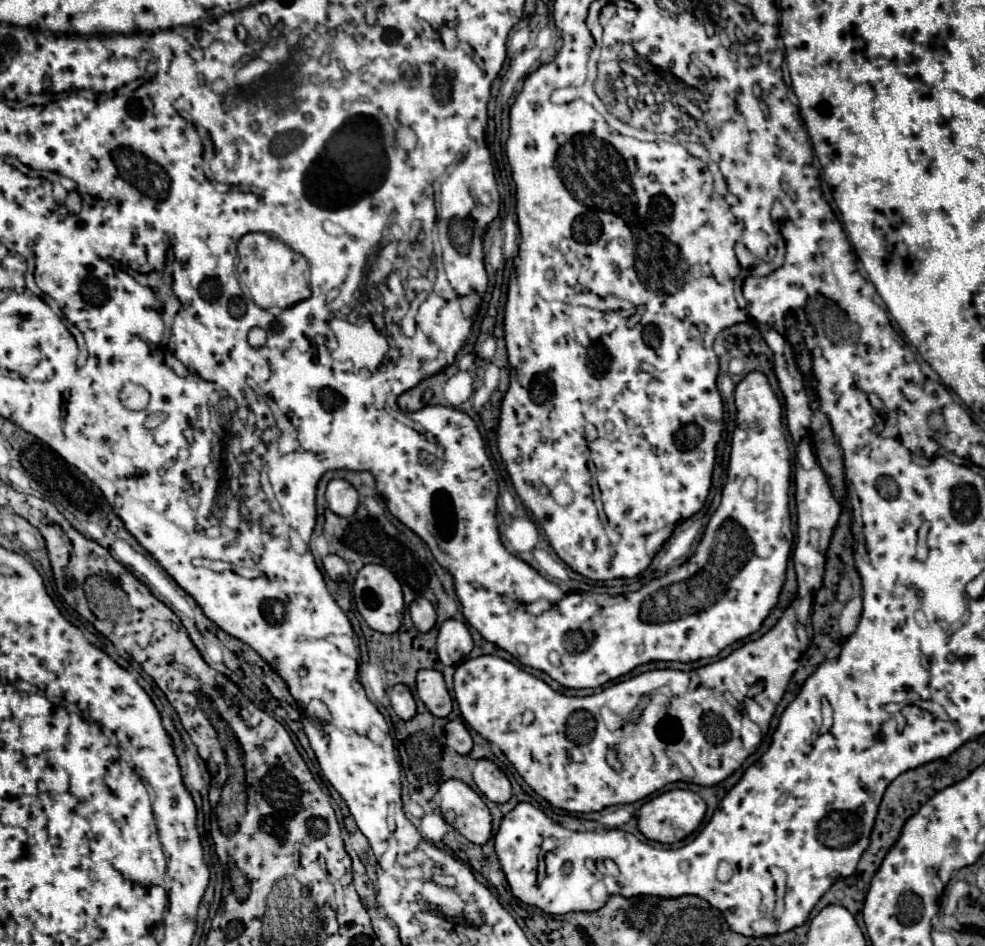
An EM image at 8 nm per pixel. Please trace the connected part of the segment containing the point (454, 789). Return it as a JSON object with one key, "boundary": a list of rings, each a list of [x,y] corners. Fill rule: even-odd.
{"boundary":[[[447,779],[439,787],[443,819],[471,843],[483,845],[491,837],[491,813],[483,799],[463,781]]]}

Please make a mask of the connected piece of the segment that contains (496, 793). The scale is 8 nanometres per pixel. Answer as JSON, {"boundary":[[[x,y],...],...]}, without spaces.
{"boundary":[[[479,759],[473,769],[477,789],[493,803],[505,803],[511,799],[511,783],[505,773],[489,759]]]}

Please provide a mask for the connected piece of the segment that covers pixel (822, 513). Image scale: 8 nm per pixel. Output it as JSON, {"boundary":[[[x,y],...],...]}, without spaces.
{"boundary":[[[799,463],[795,465],[795,501],[797,509],[797,532],[793,563],[799,581],[799,599],[803,599],[813,587],[821,587],[823,583],[823,563],[827,561],[829,539],[837,527],[841,517],[841,505],[833,497],[830,485],[825,483],[825,473],[818,466],[813,469],[803,469]]]}

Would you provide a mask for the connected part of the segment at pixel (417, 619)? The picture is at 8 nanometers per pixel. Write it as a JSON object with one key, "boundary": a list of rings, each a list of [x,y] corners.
{"boundary":[[[417,597],[417,601],[413,601],[409,605],[409,611],[411,611],[411,617],[413,617],[413,623],[415,623],[417,631],[427,633],[427,631],[433,629],[435,621],[437,621],[437,613],[425,597]]]}

